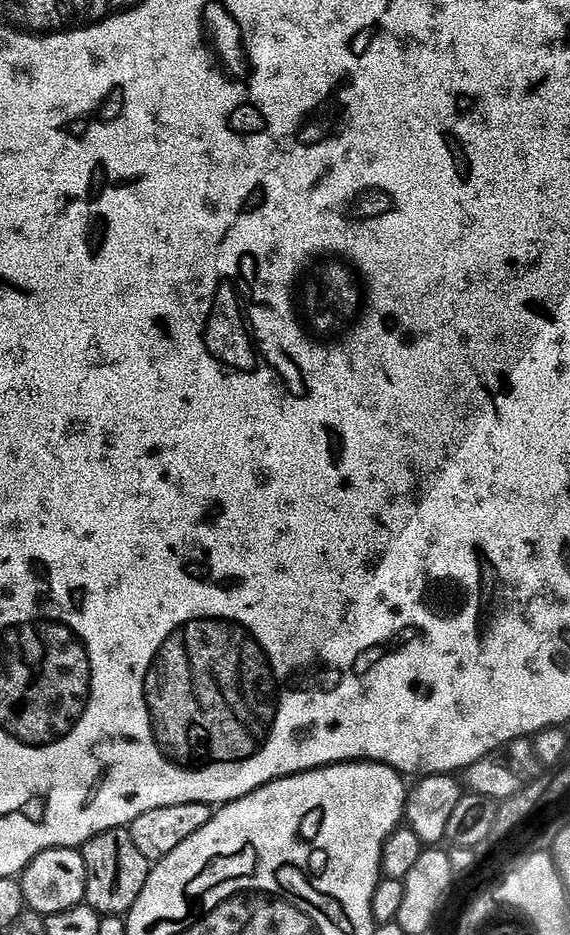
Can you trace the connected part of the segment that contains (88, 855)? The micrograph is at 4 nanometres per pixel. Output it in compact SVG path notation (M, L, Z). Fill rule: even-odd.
M127 827L111 828L82 845L86 862L86 894L88 907L105 916L127 917L128 911L138 902L138 894L148 881L153 865L142 858L138 846L134 846L131 831Z

